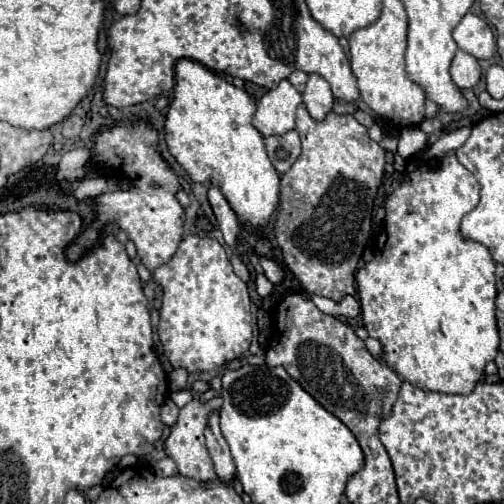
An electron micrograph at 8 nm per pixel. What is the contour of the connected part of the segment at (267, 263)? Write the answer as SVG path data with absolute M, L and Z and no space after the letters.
M258 257L258 259L260 259L260 263L262 263L262 267L264 267L266 277L272 281L272 285L278 285L278 275L282 275L282 277L280 277L280 283L284 281L284 269L280 267L278 261L274 261L274 259L270 259L270 257Z

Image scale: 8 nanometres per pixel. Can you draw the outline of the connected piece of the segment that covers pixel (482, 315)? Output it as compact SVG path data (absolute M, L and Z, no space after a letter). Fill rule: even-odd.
M454 153L444 155L436 165L418 165L416 171L406 173L402 183L386 197L384 209L386 209L386 217L384 217L384 225L382 231L378 235L376 241L376 253L374 259L370 263L366 263L358 273L356 273L356 285L358 285L358 297L360 297L360 305L362 305L362 321L364 327L368 331L370 337L378 339L384 345L384 363L396 371L400 377L404 377L408 383L412 383L414 387L426 389L426 391L442 391L442 393L470 393L474 389L474 385L484 379L482 371L484 365L488 361L492 361L498 353L498 345L500 345L500 337L498 337L498 329L496 329L496 317L494 317L494 301L498 295L496 289L496 277L494 277L494 259L488 251L488 247L476 243L476 241L468 241L462 237L460 233L460 221L466 213L470 213L480 201L480 185L476 181L476 177L464 169L460 165L460 161L456 159Z

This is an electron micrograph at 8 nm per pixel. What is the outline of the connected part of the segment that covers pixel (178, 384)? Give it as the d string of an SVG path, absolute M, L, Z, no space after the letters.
M174 369L169 375L170 389L173 391L183 389L187 386L188 373L185 369Z

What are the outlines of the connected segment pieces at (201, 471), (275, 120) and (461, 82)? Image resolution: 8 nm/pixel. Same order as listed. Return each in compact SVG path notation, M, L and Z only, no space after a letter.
M214 397L214 399L210 399L204 405L194 399L186 407L180 409L178 423L172 427L172 433L170 433L170 437L166 439L166 445L164 445L166 447L166 455L176 461L180 475L196 479L196 481L214 481L218 477L216 471L214 471L212 459L208 455L208 449L204 445L204 429L206 429L206 423L208 423L208 413L212 409L220 409L220 405L222 405L222 399Z
M284 79L276 89L268 91L260 101L252 125L264 135L282 135L294 129L294 113L302 103L300 93Z
M458 49L450 65L450 77L458 89L474 87L480 81L480 65L472 55Z

